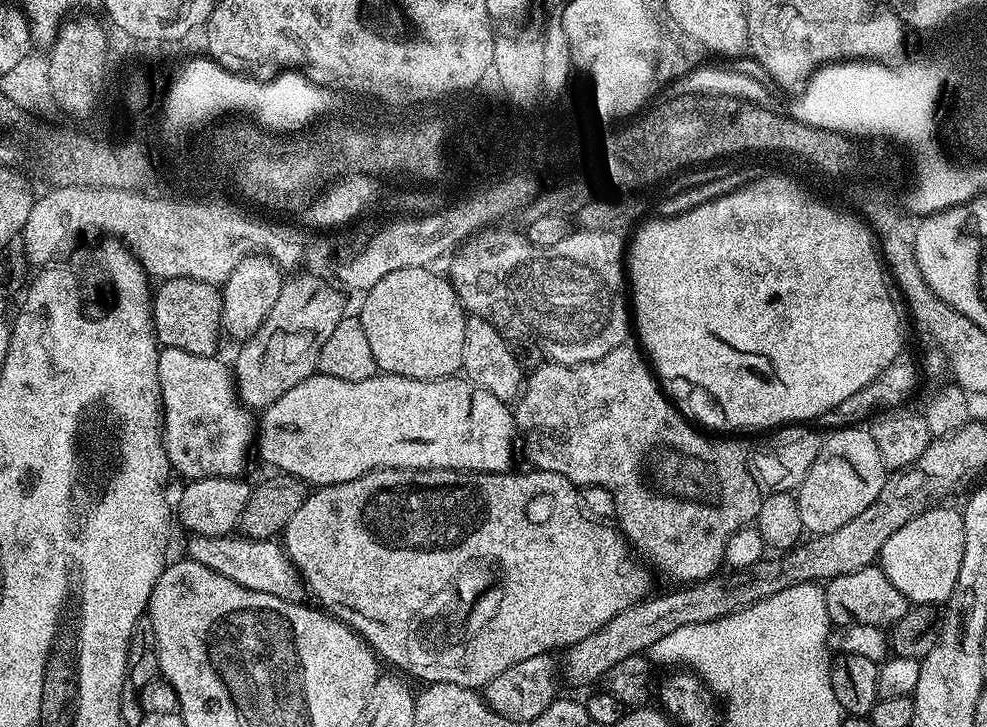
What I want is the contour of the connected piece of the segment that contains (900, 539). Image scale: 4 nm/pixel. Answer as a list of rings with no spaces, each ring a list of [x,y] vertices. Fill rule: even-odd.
[[[933,506],[921,516],[915,516],[902,530],[894,530],[886,538],[878,557],[878,567],[902,590],[913,605],[943,605],[958,582],[958,570],[962,570],[962,542],[964,541],[964,513],[952,508]]]

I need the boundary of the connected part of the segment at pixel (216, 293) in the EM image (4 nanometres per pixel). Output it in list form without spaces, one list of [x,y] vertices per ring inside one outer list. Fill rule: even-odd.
[[[170,278],[159,287],[152,297],[157,341],[166,348],[186,350],[199,356],[216,356],[219,353],[220,336],[222,337],[221,289],[194,278]]]

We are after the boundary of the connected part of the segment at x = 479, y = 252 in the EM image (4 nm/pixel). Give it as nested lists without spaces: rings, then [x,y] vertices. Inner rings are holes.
[[[484,230],[473,235],[471,239],[460,245],[458,251],[451,257],[452,272],[450,279],[452,289],[458,294],[465,313],[482,318],[494,325],[509,341],[514,338],[530,338],[539,344],[549,361],[557,364],[581,364],[594,362],[602,358],[602,354],[610,354],[619,344],[625,343],[630,336],[630,308],[626,303],[626,244],[619,232],[589,232],[585,230],[569,231],[568,237],[558,241],[549,248],[539,248],[528,241],[527,235],[516,232],[496,232],[500,230]]]

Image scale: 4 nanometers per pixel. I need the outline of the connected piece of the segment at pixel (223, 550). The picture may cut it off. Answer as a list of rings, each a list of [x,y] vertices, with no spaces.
[[[239,534],[193,535],[191,539],[187,555],[194,562],[214,570],[214,574],[222,574],[222,578],[230,578],[230,582],[246,586],[246,590],[258,590],[258,594],[274,594],[274,598],[282,598],[295,604],[305,603],[306,581],[285,552],[283,543],[275,539],[250,540]]]

